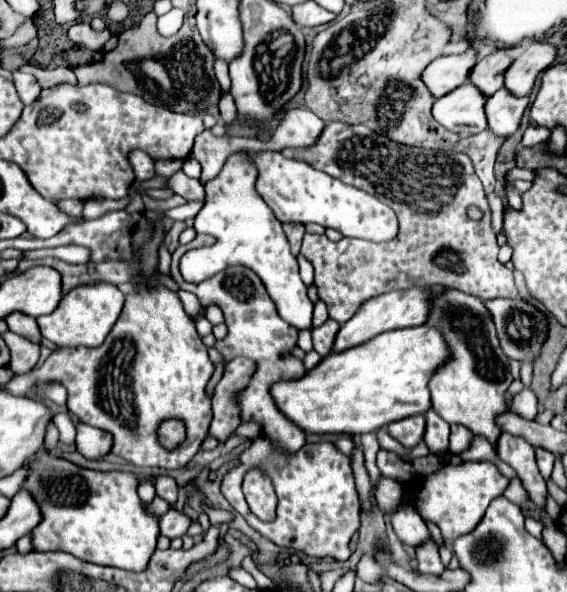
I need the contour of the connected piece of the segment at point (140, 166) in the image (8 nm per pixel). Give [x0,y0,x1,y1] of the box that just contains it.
[129,151,155,181]

